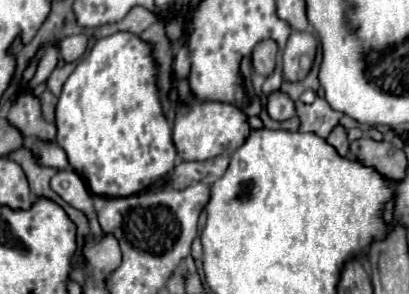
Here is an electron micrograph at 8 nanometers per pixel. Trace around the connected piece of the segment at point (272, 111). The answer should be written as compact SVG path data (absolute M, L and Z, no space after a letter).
M276 91L268 97L268 115L276 121L286 121L290 117L294 117L294 103L288 95L284 95L282 91Z

